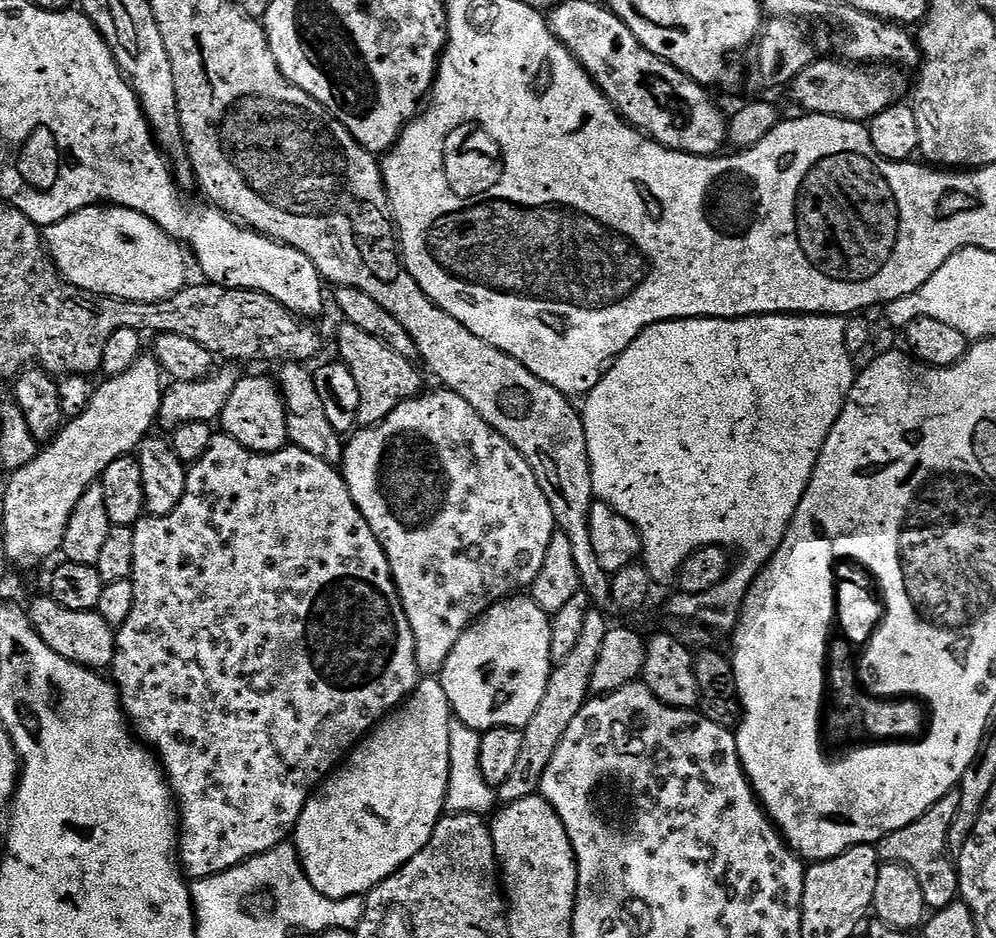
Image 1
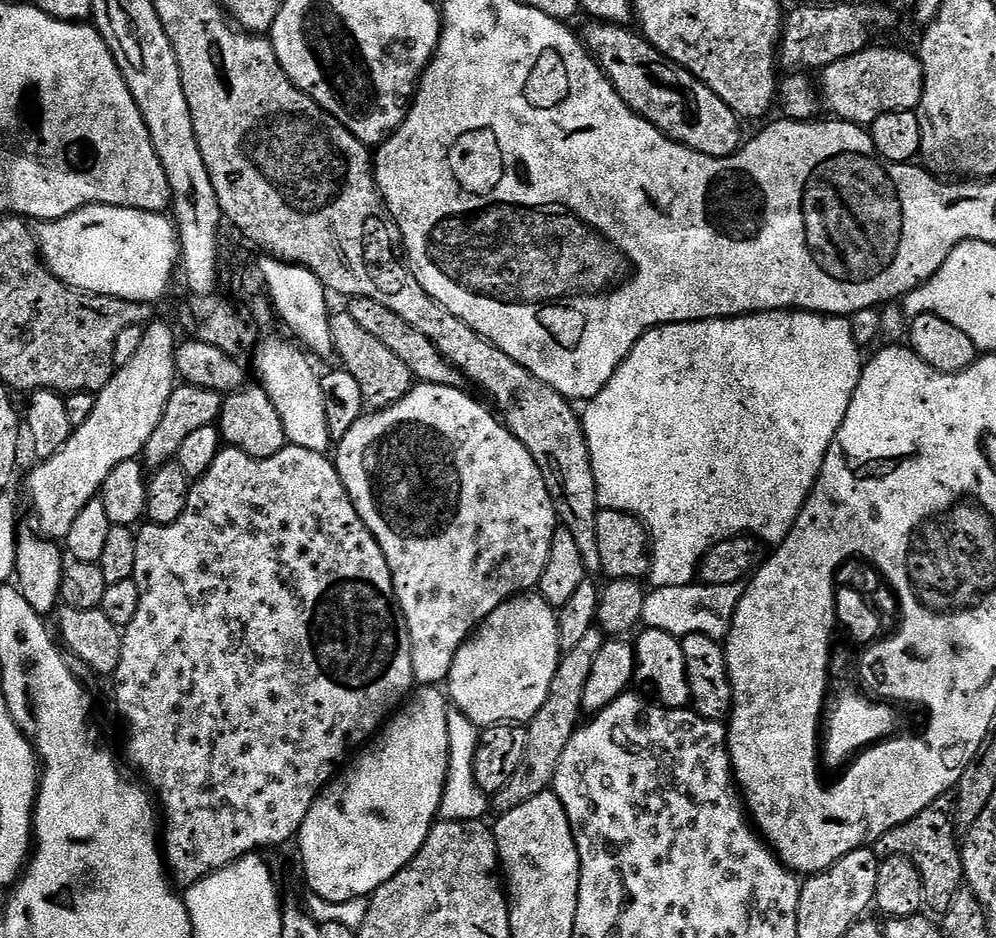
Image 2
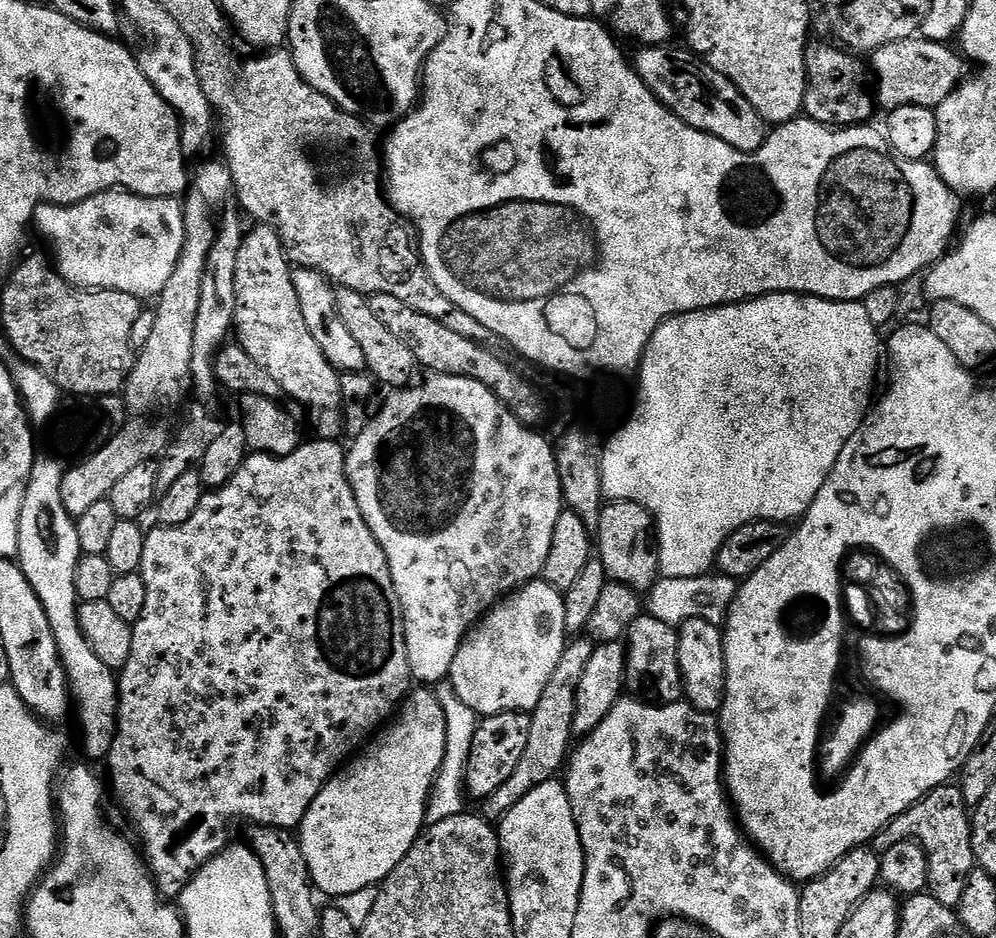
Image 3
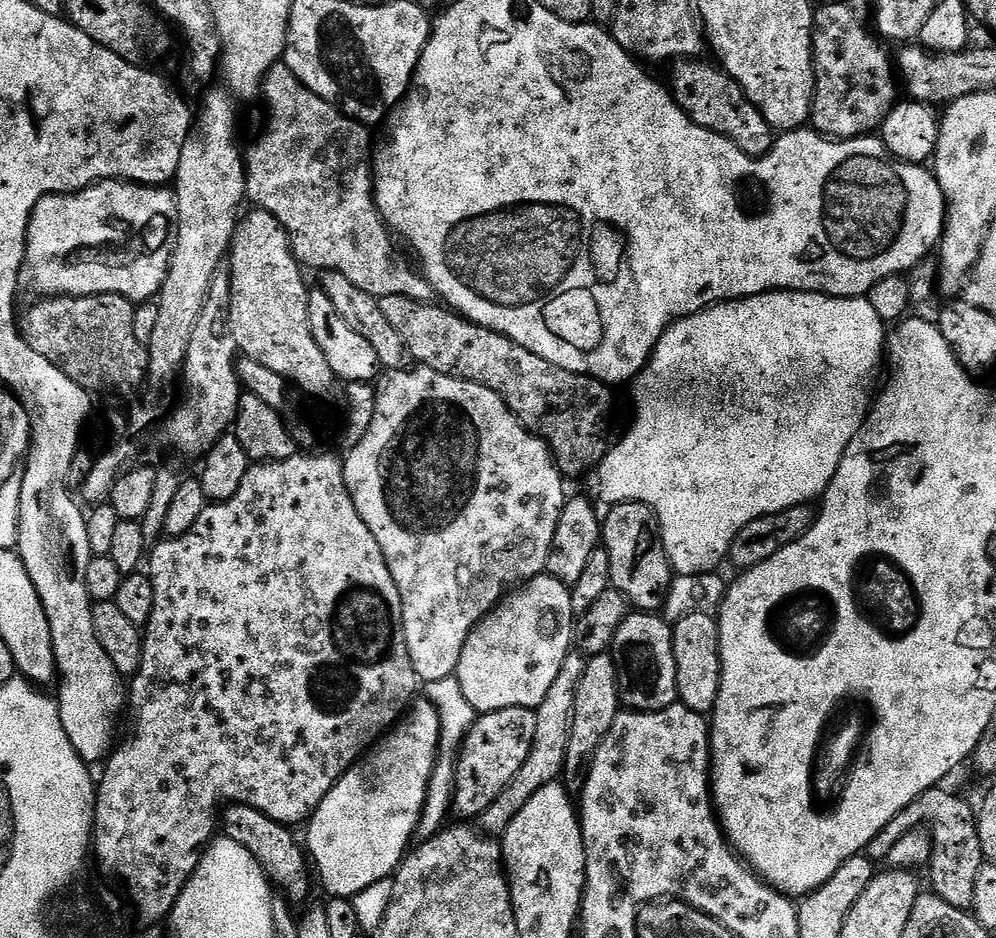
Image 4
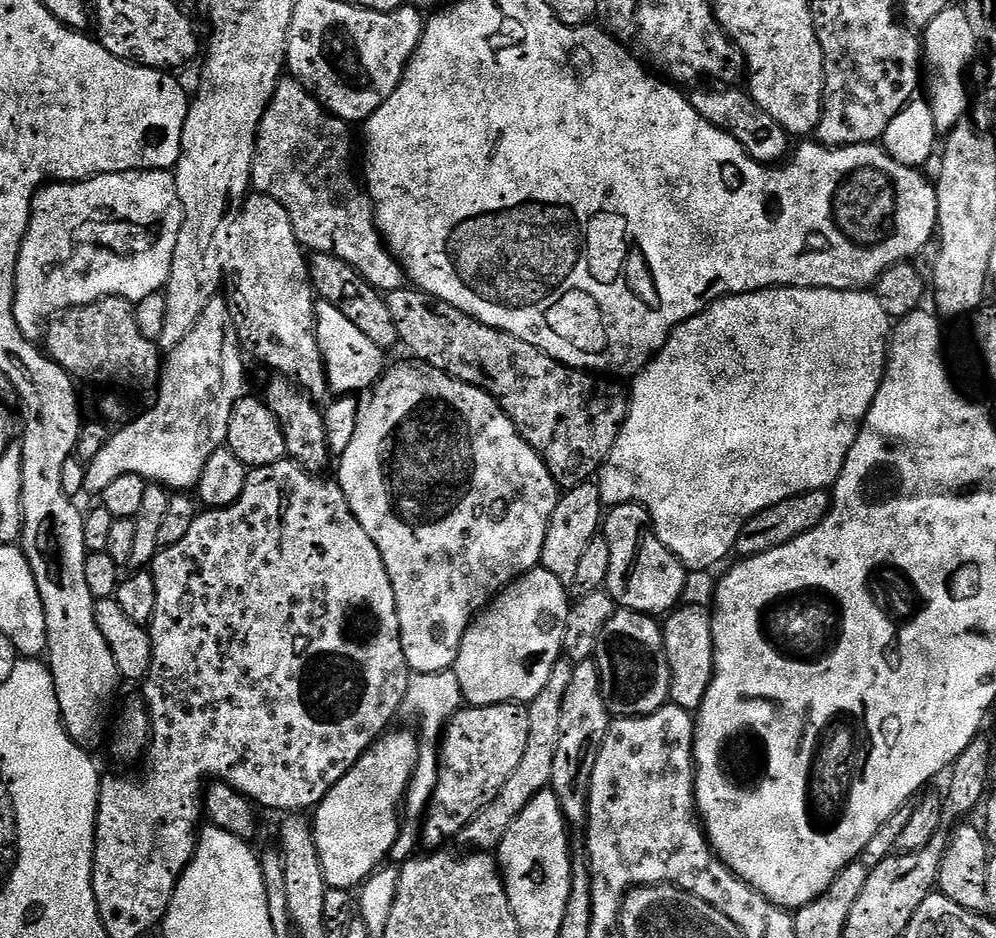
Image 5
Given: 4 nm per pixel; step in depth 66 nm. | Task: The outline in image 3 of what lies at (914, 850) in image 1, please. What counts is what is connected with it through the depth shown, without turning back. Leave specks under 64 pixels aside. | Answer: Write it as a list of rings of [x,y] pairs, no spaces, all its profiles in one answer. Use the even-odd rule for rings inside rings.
[[[941,786],[926,795],[901,816],[895,816],[883,832],[879,832],[870,844],[883,854],[896,843],[911,838],[924,848],[928,859],[927,891],[945,908],[955,909],[962,902],[964,884],[977,867],[974,850],[968,852],[972,843],[972,822],[959,787]]]

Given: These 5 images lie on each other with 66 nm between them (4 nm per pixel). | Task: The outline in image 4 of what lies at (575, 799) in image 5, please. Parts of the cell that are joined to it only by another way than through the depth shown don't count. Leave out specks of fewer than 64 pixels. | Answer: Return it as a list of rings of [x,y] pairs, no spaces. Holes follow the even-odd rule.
[[[611,655],[587,657],[582,678],[576,683],[574,708],[572,710],[572,725],[568,734],[568,745],[564,758],[562,783],[569,793],[579,794],[584,791],[584,779],[588,776],[588,766],[592,755],[604,741],[604,735],[614,726],[617,716],[622,711],[620,695],[617,692],[616,667]]]

